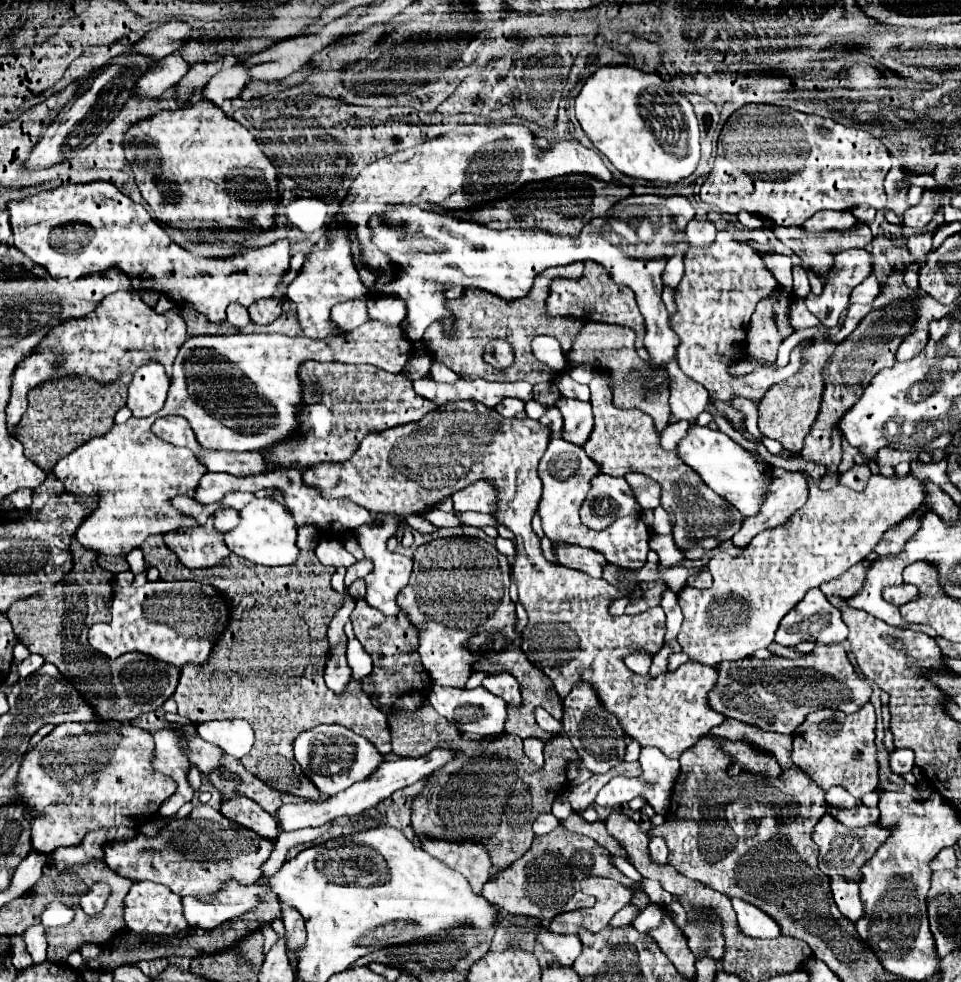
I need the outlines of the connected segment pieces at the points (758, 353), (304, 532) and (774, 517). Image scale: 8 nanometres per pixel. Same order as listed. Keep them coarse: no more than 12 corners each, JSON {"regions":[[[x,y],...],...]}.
{"regions":[[[782,289],[766,295],[750,321],[746,349],[776,363],[784,337],[774,319]],[[314,527],[298,529],[298,547],[316,549]],[[774,469],[760,513],[732,537],[744,549],[754,535],[780,527],[808,499],[802,475]]]}

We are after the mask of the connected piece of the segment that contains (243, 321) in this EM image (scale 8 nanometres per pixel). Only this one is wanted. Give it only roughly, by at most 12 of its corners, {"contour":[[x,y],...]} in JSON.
{"contour":[[228,305],[228,323],[244,329],[250,323],[248,309]]}

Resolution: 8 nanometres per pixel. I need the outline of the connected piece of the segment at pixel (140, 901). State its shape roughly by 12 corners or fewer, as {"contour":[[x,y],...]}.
{"contour":[[136,881],[126,895],[126,931],[176,935],[188,929],[166,885]]}

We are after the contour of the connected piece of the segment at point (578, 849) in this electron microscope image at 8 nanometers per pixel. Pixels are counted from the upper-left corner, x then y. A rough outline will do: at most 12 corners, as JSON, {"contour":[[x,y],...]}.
{"contour":[[556,827],[488,881],[510,915],[592,907],[588,875],[630,883],[594,839]]}

